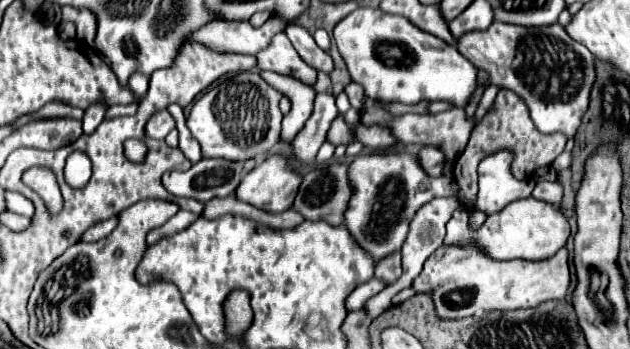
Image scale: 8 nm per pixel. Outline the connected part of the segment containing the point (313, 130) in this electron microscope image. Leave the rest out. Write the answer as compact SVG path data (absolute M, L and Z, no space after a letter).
M317 93L311 117L307 119L305 127L297 133L297 137L293 139L293 151L303 163L311 165L315 161L315 155L321 143L325 141L327 131L337 115L339 111L335 107L335 97L331 93Z

